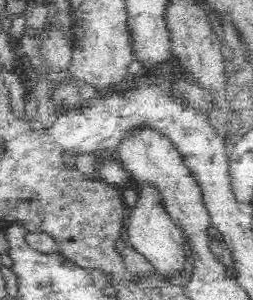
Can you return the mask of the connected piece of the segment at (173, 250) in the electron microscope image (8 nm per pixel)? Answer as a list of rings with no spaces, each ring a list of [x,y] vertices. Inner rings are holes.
[[[153,181],[140,184],[139,199],[125,214],[124,238],[129,240],[133,248],[142,254],[155,268],[156,279],[171,279],[184,268],[185,255],[184,238],[179,227],[171,220],[171,215],[163,206],[163,197],[159,187]]]

